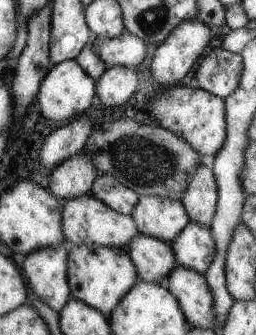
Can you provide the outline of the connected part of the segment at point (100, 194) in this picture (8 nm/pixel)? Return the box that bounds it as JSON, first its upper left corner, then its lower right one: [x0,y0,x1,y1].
[90,174,140,214]

